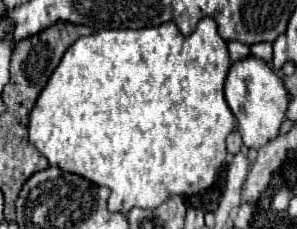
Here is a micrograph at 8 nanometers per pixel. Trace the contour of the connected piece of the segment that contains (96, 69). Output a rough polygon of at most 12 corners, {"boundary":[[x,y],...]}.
{"boundary":[[204,17],[80,37],[30,111],[110,213],[214,183],[234,115]]}

